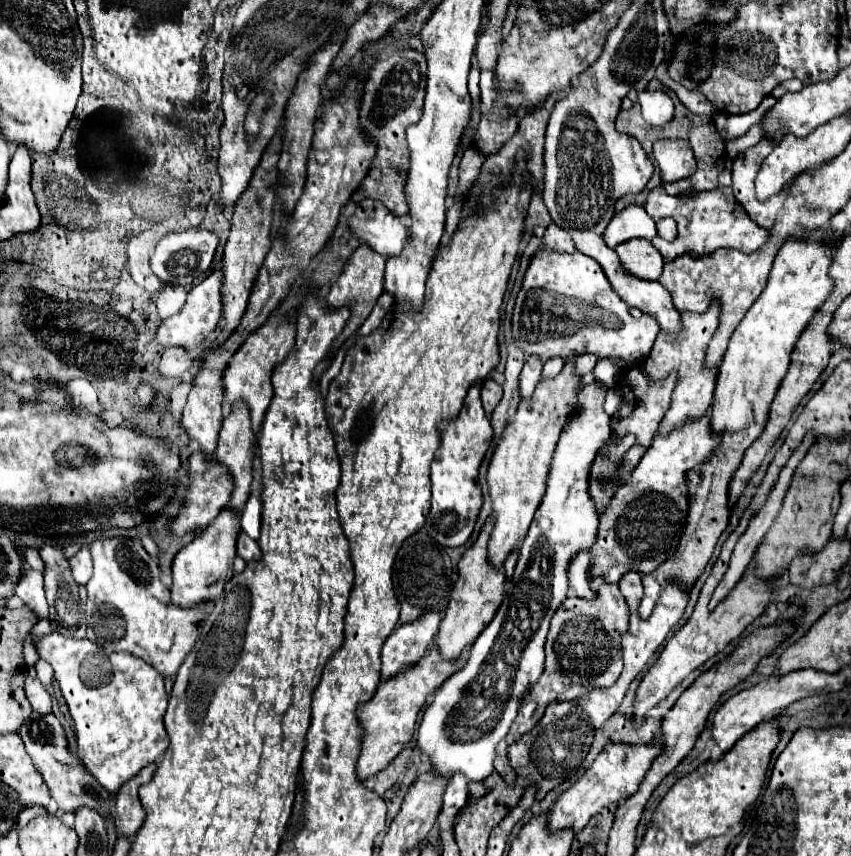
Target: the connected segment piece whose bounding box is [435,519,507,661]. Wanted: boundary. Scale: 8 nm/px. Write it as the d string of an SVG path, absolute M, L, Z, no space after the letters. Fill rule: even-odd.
M487 519L477 541L463 553L457 565L459 579L455 583L447 613L441 621L441 627L435 639L443 659L447 661L455 661L463 655L463 649L469 647L477 639L477 635L489 625L489 621L497 613L497 607L501 605L501 599L505 595L505 581L507 581L505 571L493 571L493 567L489 567L489 559L485 559L485 543L489 541L489 531L493 531L493 523L489 523Z

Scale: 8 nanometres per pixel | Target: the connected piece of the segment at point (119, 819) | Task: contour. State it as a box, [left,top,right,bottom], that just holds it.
[115,763,157,837]

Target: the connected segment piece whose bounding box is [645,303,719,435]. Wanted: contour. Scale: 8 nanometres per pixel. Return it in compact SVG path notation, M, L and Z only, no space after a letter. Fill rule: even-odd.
M711 303L707 311L701 315L689 315L687 311L685 313L681 311L681 331L677 335L659 331L655 345L649 353L649 359L645 361L645 371L651 379L663 379L673 369L679 375L677 387L673 391L671 407L659 425L661 435L679 429L687 419L697 419L709 411L713 403L713 387L717 383L717 367L707 367L705 351L709 347L709 339L713 337L713 331L717 331L717 323L719 323L719 307L717 303Z

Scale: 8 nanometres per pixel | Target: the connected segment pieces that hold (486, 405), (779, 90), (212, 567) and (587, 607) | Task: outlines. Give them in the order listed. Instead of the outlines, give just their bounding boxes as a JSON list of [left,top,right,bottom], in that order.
[[481,377,503,415],[772,78,804,99],[171,507,241,607],[509,583,629,745]]

